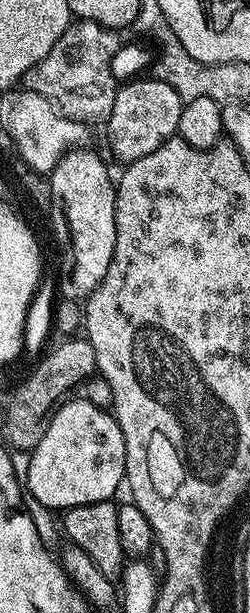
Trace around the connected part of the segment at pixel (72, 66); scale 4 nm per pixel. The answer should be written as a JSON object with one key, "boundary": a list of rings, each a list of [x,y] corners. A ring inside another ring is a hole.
{"boundary":[[[72,22],[53,45],[53,49],[24,73],[22,88],[40,93],[55,104],[63,116],[81,125],[106,122],[111,116],[119,88],[119,82],[111,71],[113,55],[121,44],[114,35],[116,34],[110,28],[101,27],[95,22]]]}

